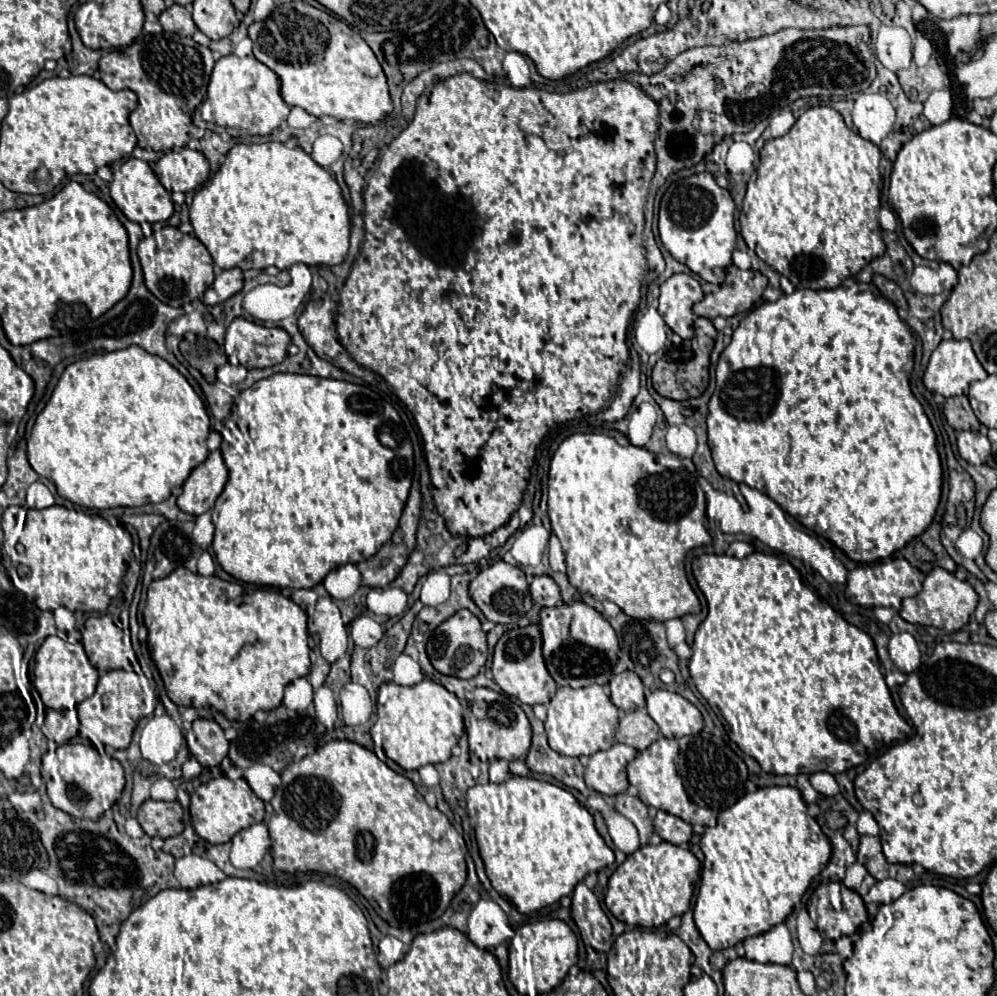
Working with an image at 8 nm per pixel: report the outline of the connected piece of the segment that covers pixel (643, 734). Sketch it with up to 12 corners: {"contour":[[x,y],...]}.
{"contour":[[645,710],[621,714],[619,742],[645,750],[661,734]]}

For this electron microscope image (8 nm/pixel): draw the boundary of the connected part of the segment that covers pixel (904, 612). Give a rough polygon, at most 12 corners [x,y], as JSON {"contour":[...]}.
{"contour":[[933,568],[899,615],[957,632],[977,608],[967,582]]}

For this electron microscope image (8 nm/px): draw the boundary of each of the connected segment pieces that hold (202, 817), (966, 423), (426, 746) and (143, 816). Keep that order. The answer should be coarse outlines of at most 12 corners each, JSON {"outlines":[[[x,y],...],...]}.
{"outlines":[[[225,776],[191,794],[195,832],[229,842],[265,816],[249,784]],[[967,396],[947,398],[943,406],[955,430],[979,430]],[[429,678],[379,688],[370,735],[429,805],[425,764],[451,758],[463,734],[457,696]],[[147,800],[137,820],[147,836],[183,832],[177,801]]]}

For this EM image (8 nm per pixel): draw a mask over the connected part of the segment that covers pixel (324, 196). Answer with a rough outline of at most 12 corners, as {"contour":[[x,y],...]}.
{"contour":[[235,144],[189,208],[219,268],[341,264],[349,208],[301,146]]}

